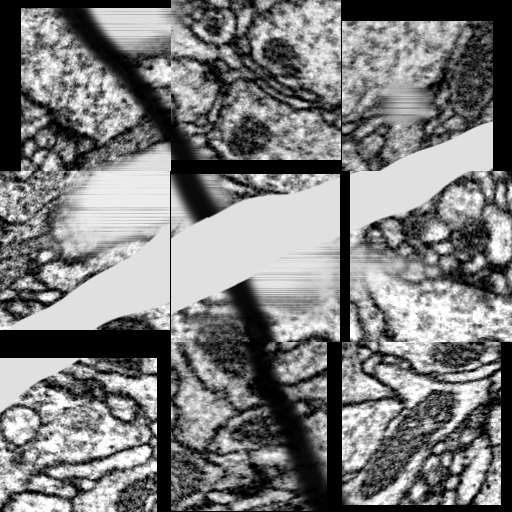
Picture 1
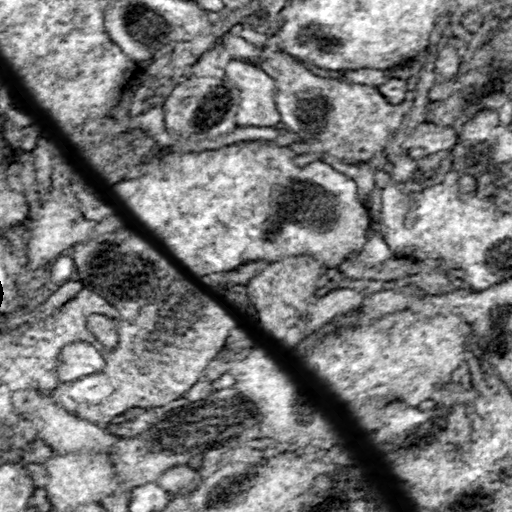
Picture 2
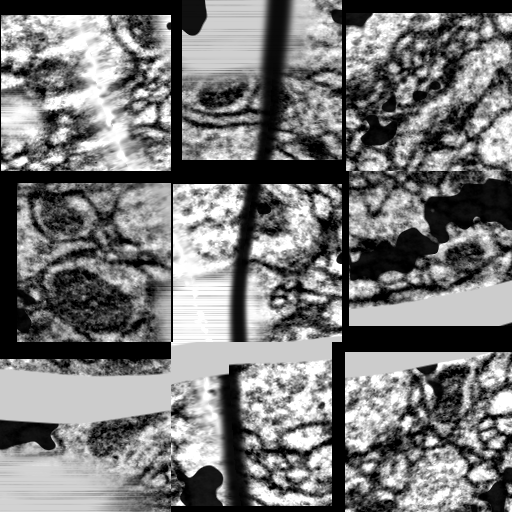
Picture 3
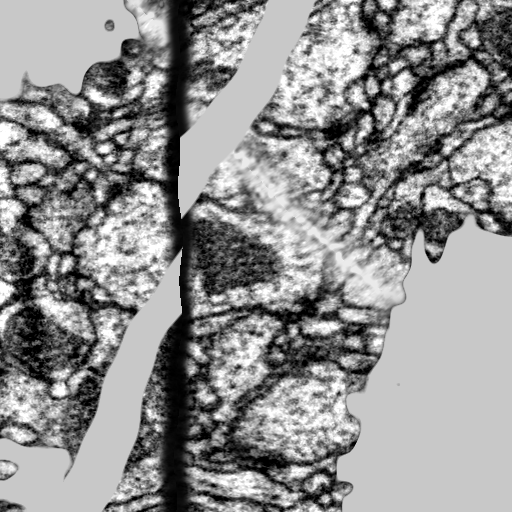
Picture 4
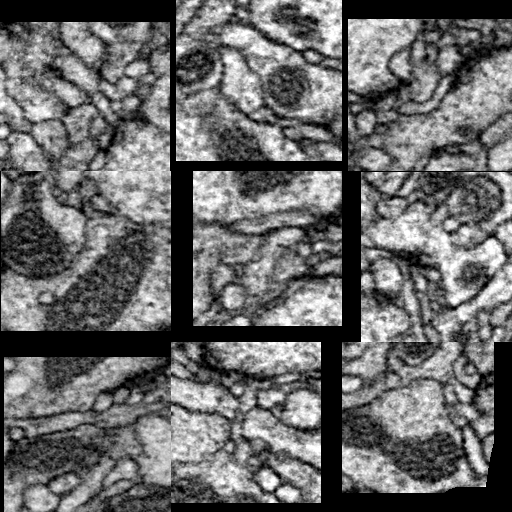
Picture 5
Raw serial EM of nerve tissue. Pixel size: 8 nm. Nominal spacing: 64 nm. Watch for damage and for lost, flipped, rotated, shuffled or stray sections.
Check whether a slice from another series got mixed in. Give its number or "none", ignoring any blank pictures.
none

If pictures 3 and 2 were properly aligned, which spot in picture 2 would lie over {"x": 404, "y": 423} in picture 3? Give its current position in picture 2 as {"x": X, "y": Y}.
{"x": 460, "y": 360}

